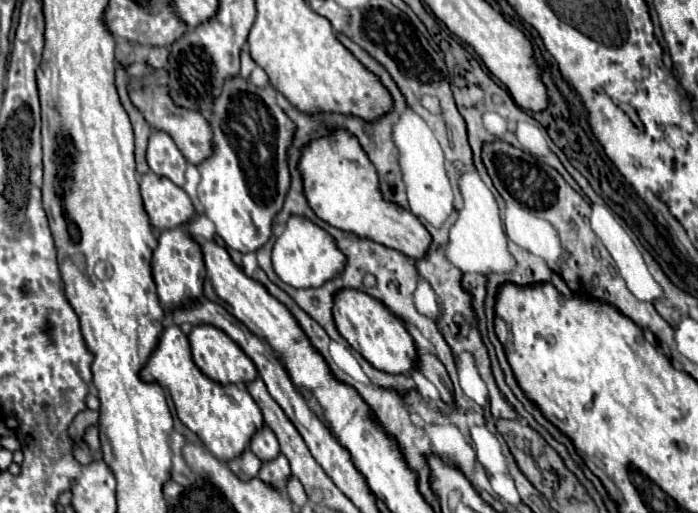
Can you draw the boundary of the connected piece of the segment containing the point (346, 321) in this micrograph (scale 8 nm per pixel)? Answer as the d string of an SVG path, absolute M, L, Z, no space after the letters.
M340 289L334 297L332 315L338 333L376 369L386 373L408 373L416 367L416 349L410 333L382 301L358 289Z

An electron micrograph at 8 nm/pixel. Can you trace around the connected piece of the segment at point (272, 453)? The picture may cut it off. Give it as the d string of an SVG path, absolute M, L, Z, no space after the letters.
M264 425L264 429L260 429L260 433L256 433L256 437L252 437L252 445L250 445L252 453L260 459L260 461L268 461L274 459L280 453L276 435L272 433L272 429L268 425Z

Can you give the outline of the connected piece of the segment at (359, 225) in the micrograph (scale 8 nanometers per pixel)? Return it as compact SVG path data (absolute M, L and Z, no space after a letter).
M334 127L328 135L308 141L308 149L302 149L298 159L298 171L310 209L328 225L396 249L410 259L426 255L432 241L430 233L412 211L384 199L378 173L372 161L368 161L368 153L364 153L358 137L348 129Z

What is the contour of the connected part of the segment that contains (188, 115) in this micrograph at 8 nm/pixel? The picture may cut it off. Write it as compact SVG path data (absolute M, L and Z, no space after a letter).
M134 79L130 83L130 99L144 113L144 117L150 121L150 125L154 125L156 129L166 131L174 139L174 143L178 145L178 149L182 151L182 155L186 157L186 161L190 161L192 165L200 165L200 161L208 159L212 155L212 149L214 149L210 121L202 113L198 113L198 111L188 111L188 109L176 107L172 103L172 99L168 97L168 89L166 87L158 87L158 89L146 87L142 91L140 89L142 83L144 81L138 81L138 79Z

